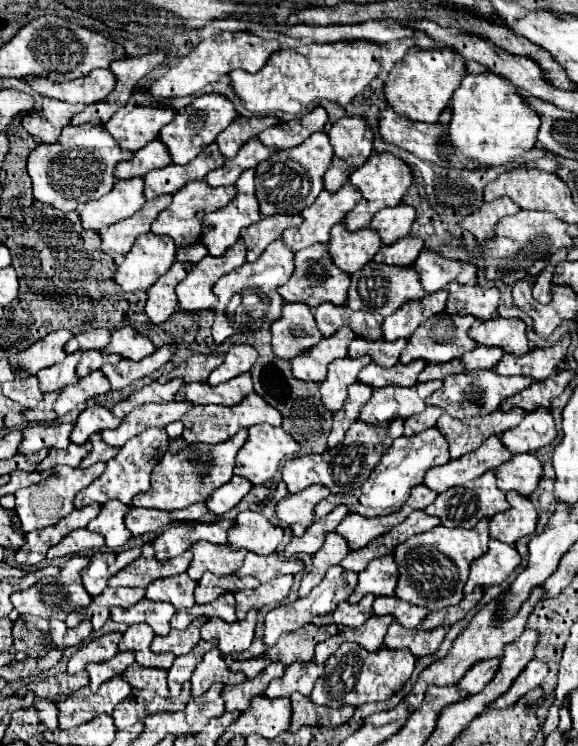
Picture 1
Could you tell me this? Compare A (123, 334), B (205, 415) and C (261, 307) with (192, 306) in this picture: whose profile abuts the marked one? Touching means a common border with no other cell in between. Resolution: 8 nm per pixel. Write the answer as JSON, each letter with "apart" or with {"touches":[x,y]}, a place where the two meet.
{"A":"apart","B":"apart","C":{"touches":[219,278]}}

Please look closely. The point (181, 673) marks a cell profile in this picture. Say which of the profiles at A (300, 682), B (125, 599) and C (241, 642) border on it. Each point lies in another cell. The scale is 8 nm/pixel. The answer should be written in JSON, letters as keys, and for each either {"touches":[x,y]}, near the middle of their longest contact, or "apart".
{"A":"apart","B":"apart","C":{"touches":[210,640]}}

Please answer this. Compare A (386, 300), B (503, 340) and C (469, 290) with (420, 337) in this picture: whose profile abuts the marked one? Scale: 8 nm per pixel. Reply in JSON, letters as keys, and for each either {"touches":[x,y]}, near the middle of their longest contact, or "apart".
{"A":"apart","B":{"touches":[469,336]},"C":{"touches":[461,314]}}

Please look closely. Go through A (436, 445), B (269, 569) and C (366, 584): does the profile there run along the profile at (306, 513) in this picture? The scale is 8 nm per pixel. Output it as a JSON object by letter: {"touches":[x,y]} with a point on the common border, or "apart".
{"A":{"touches":[314,509]},"B":"apart","C":"apart"}

